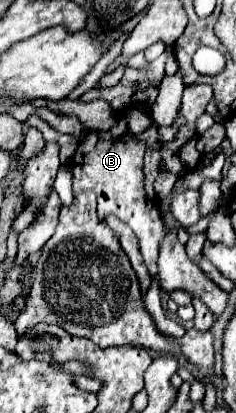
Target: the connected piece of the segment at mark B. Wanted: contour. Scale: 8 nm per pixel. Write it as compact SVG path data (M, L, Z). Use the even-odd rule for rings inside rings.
M209 85L185 87L181 109L179 109L179 117L185 119L185 125L179 125L179 127L171 125L177 131L173 141L163 141L159 133L159 125L149 115L149 111L139 109L139 107L135 109L129 107L117 113L117 121L109 131L97 133L97 141L95 141L95 131L91 131L81 141L81 145L77 147L71 159L73 197L79 197L83 191L93 191L97 195L99 221L105 221L109 215L115 215L125 225L129 225L135 237L139 239L139 251L151 275L157 275L159 245L165 235L165 223L163 223L159 197L153 189L153 183L161 173L187 175L189 171L201 165L203 153L197 149L199 133L195 129L195 123L205 113L205 107L211 97L213 97L213 89ZM163 147L173 153L163 153Z

